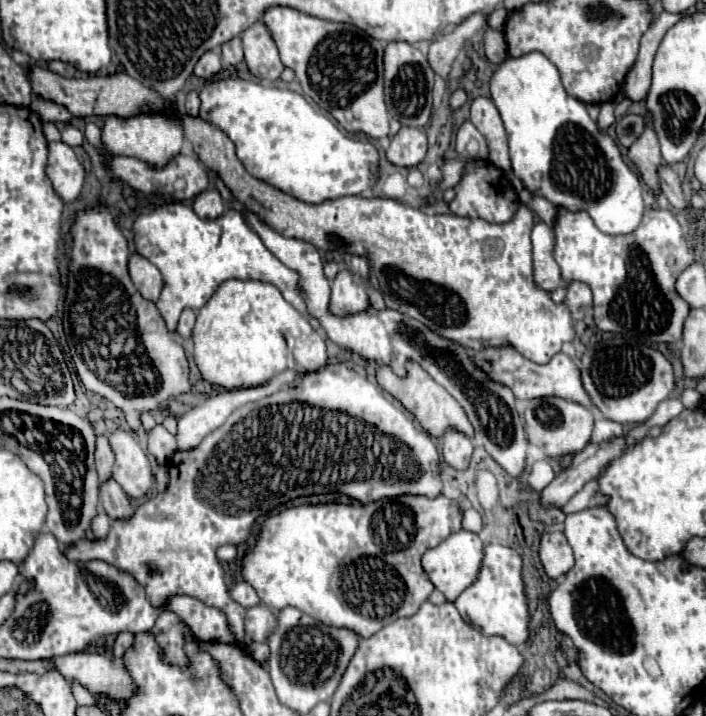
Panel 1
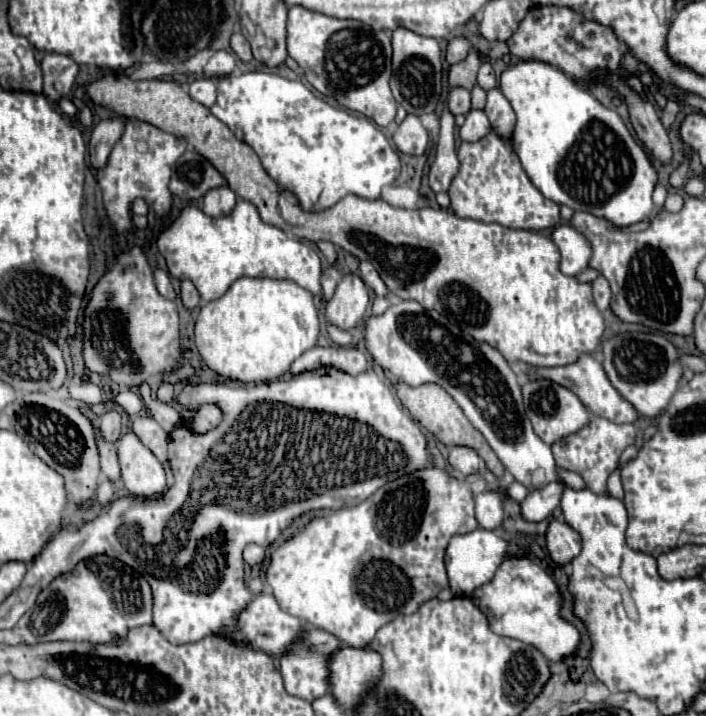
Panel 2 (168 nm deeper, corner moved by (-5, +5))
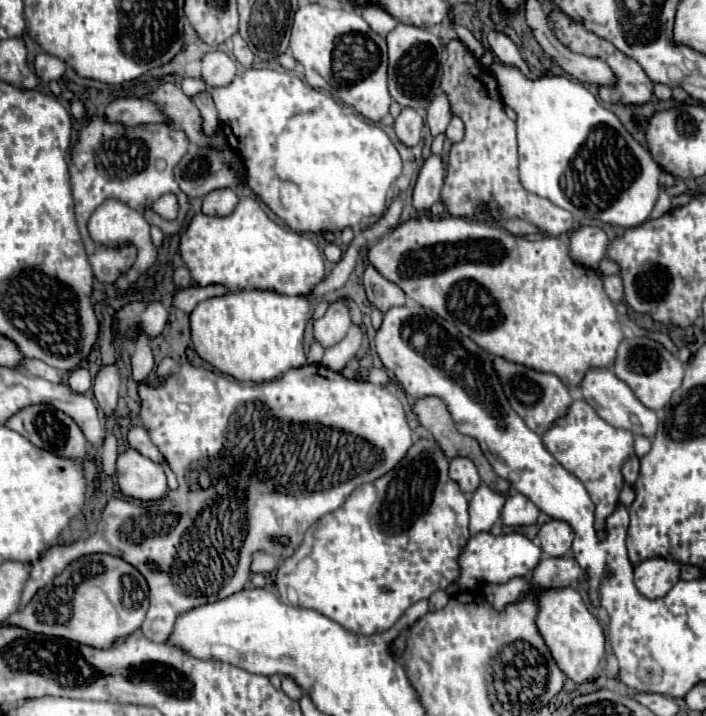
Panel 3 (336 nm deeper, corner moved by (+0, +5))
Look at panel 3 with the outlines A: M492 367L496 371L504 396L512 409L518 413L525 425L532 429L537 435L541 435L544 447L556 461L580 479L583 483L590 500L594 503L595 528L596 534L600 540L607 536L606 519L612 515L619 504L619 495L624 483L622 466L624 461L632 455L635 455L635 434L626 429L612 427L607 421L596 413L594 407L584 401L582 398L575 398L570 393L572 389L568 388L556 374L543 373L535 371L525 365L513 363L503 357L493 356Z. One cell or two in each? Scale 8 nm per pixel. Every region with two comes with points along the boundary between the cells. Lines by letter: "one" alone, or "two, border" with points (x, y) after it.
A: two, border (574, 397), (565, 413), (541, 435)

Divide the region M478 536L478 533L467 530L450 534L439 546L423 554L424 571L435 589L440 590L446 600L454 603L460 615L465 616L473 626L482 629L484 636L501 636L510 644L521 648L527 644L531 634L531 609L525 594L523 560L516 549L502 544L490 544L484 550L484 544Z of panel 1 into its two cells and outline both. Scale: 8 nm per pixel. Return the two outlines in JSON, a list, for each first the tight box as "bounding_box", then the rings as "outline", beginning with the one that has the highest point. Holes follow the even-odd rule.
[{"bounding_box":[423,530,484,603],"outline":[[[460,530],[450,534],[439,546],[423,554],[424,571],[430,577],[435,589],[440,590],[450,602],[454,603],[454,600],[479,578],[484,558],[484,544],[478,536],[478,533]]]},{"bounding_box":[454,544,531,648],"outline":[[[502,544],[486,546],[479,578],[454,600],[454,605],[460,615],[482,629],[484,636],[501,636],[519,648],[527,644],[531,634],[531,609],[525,594],[520,553]]]}]

